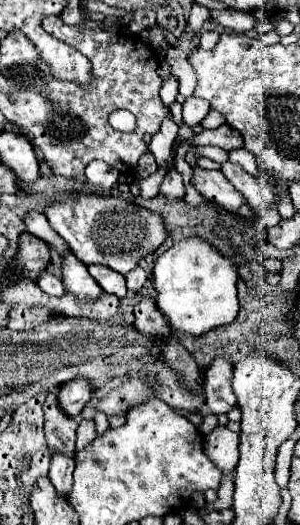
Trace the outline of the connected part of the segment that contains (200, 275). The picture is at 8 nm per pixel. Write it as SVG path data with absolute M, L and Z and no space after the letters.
M191 236L175 246L171 246L165 254L161 254L153 268L157 288L157 308L167 316L171 328L189 332L193 336L201 336L217 326L231 324L235 320L239 304L237 304L237 266L231 258L223 256L213 244L209 244L201 236Z

